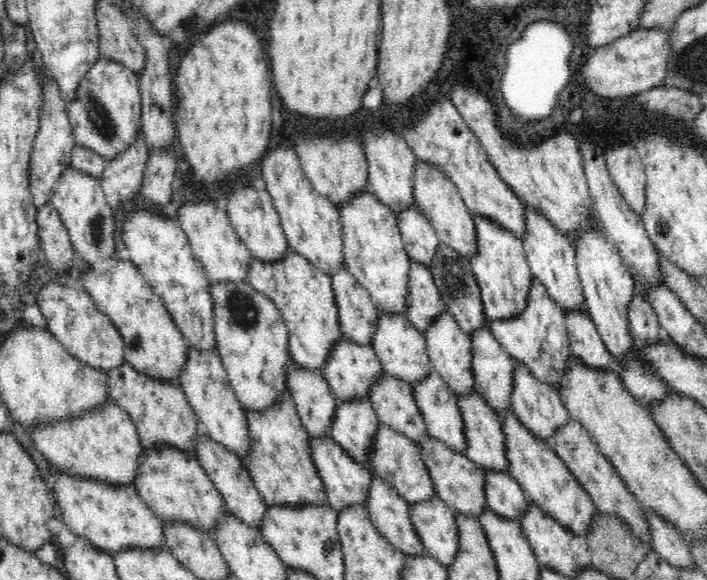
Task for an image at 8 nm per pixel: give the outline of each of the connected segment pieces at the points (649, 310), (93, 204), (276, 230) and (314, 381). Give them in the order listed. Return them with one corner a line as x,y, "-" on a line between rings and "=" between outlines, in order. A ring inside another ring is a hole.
634,292
628,309
630,335
634,337
637,345
654,344
654,342
662,340
659,317
656,315
654,307
641,293
=
70,166
53,187
50,203
58,210
68,229
77,258
82,259
84,264
90,264
90,268
97,269
98,272
108,272
118,264
120,255
114,242
116,218
108,205
101,181
=
250,186
250,190
234,192
223,201
229,220
237,232
239,240
248,247
252,257
260,260
282,260
289,252
289,243
282,228
281,219
270,200
270,194
264,190
256,190
=
290,364
286,370
287,394
294,399
294,404
302,426
309,432
309,436
331,436
330,426
336,414
336,402
338,399
330,390
330,384
320,370
310,370
299,365

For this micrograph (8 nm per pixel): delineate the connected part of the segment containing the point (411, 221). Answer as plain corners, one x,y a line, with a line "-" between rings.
417,207
397,214
398,227
402,233
402,241
409,258
428,267
439,252
441,241
434,227
420,213

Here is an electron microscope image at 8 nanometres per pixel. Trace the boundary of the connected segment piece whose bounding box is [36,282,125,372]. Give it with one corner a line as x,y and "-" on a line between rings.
48,282
40,287
40,292
36,292
36,299
42,315
46,318
47,330
80,362
103,372
118,368
125,362
120,331
106,314
100,312
98,305
86,291

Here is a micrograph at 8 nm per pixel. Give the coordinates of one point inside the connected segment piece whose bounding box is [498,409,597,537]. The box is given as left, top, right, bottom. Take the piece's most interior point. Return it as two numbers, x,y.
547,482

